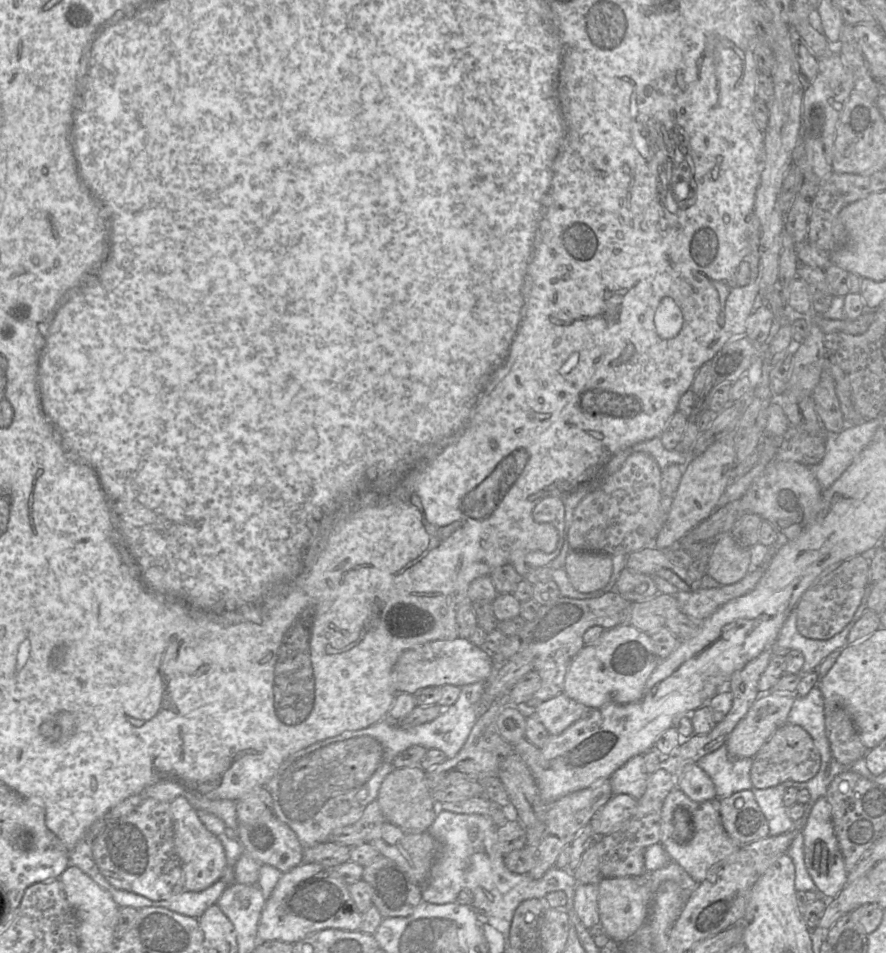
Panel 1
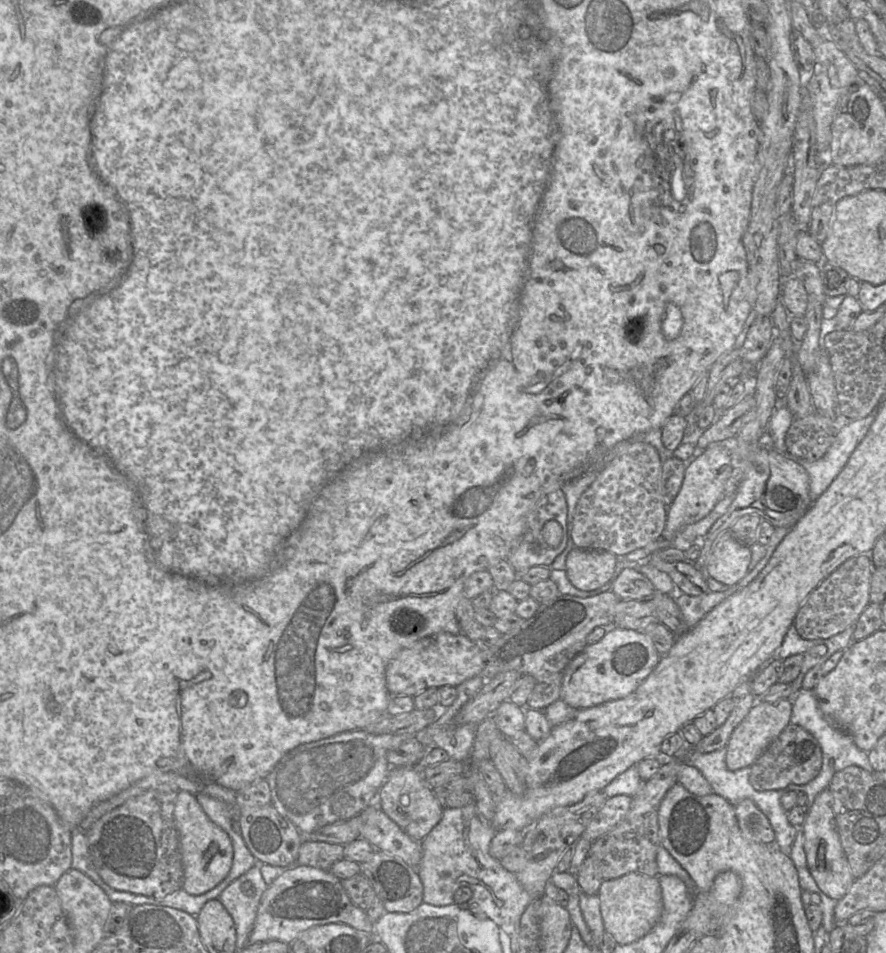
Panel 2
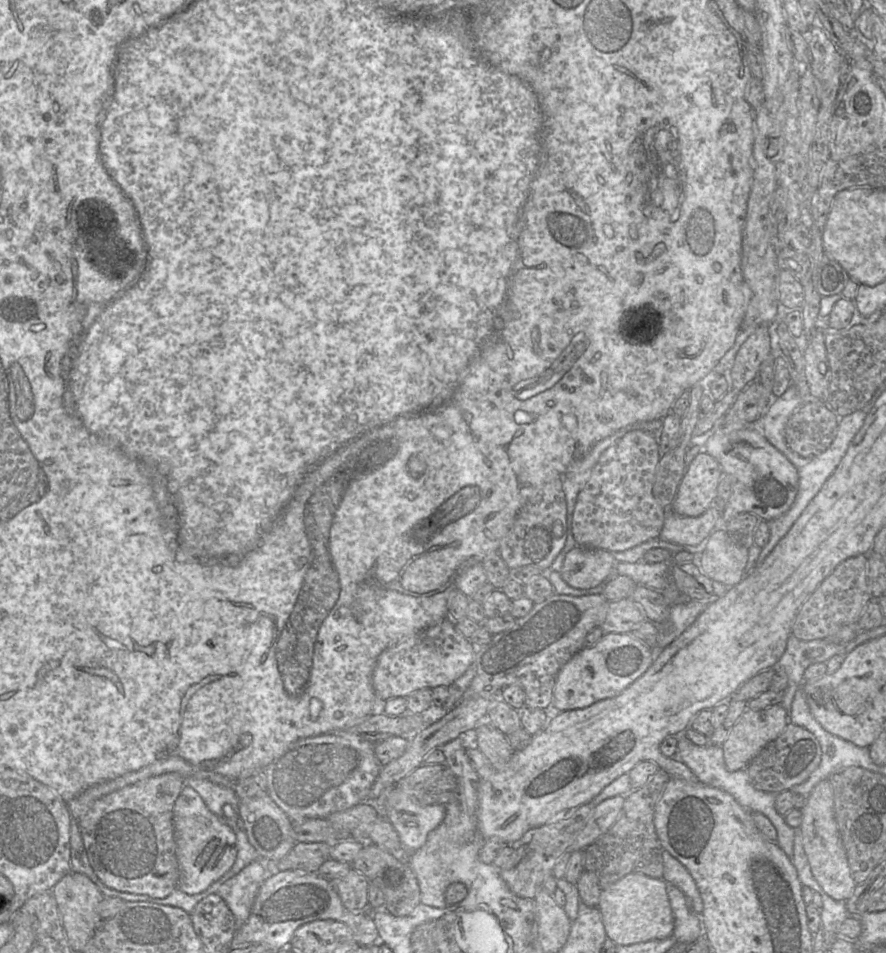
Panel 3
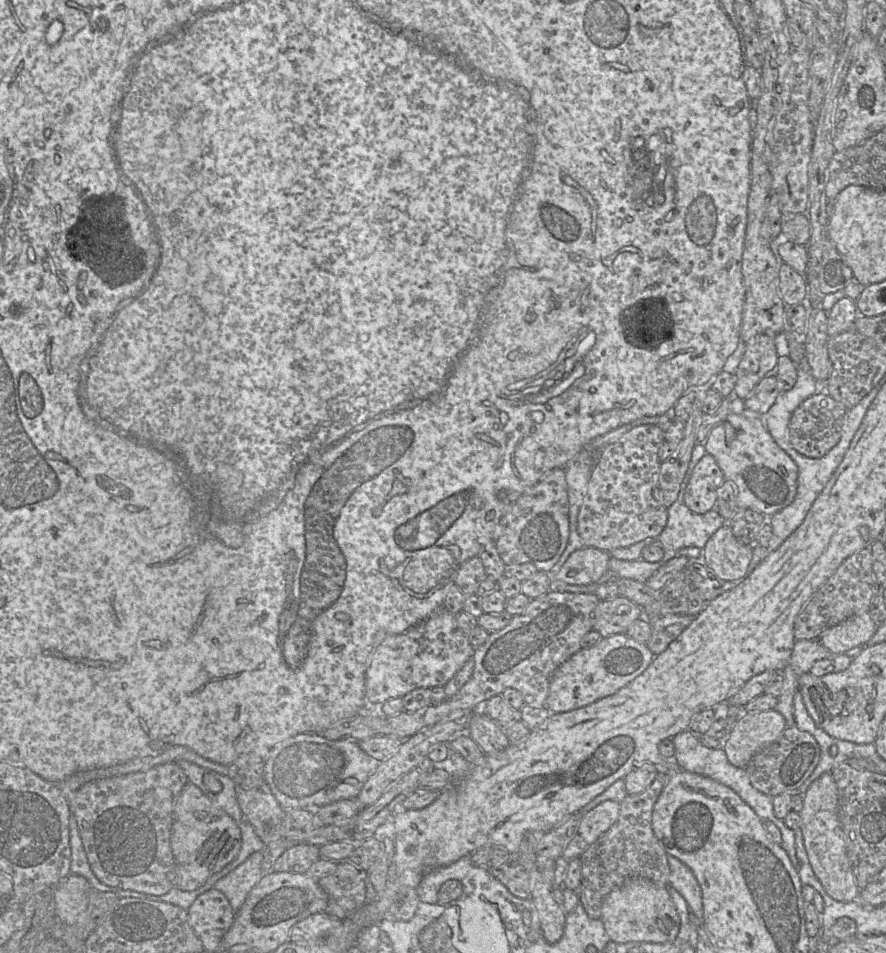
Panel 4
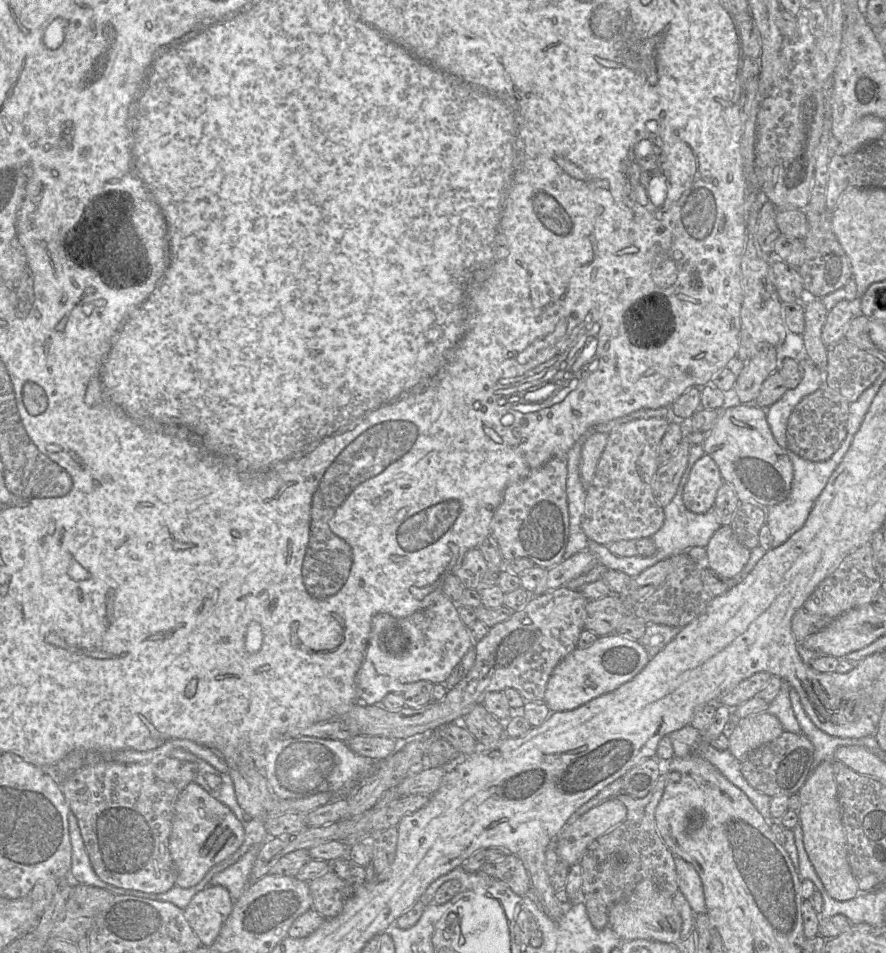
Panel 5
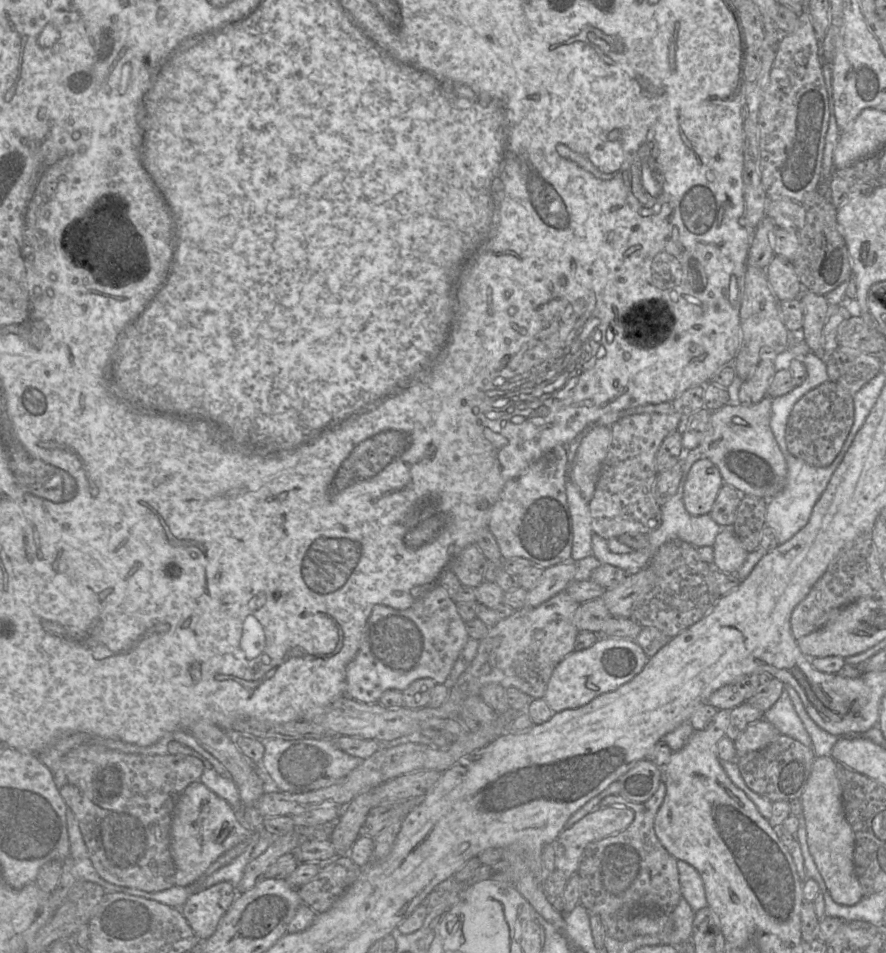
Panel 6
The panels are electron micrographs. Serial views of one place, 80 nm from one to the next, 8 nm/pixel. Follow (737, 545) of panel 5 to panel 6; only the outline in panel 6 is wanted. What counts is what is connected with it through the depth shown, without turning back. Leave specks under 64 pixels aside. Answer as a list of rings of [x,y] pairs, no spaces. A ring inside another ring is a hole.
[[[732,528],[721,529],[712,548],[714,564],[719,571],[726,574],[737,573],[748,556],[748,552],[738,540]]]

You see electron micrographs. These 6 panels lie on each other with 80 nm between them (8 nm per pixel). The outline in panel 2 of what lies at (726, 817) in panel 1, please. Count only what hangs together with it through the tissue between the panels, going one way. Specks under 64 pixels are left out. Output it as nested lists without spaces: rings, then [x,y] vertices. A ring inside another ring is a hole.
[[[749,799],[734,805],[735,816],[742,833],[749,839],[761,843],[774,843],[775,833],[769,819]]]

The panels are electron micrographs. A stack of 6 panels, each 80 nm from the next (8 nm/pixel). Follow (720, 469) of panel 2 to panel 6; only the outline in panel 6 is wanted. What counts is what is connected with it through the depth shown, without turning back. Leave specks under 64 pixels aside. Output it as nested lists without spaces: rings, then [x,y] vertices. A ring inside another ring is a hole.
[[[705,457],[696,461],[684,486],[686,511],[693,516],[709,514],[723,485],[724,480],[715,464]]]

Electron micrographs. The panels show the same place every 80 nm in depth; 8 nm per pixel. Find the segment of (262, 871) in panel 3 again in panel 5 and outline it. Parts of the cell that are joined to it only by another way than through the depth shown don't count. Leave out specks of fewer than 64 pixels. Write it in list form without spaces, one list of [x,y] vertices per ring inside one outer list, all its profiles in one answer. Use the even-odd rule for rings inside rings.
[[[253,845],[236,863],[215,874],[211,886],[226,888],[233,900],[237,900],[250,884],[253,864],[261,850],[261,845]]]

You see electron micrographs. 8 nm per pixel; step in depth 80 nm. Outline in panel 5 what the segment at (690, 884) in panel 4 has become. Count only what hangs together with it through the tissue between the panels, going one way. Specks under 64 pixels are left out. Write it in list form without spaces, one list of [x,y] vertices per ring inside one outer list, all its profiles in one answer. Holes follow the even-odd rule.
[[[674,857],[679,891],[688,901],[695,915],[705,913],[706,905],[702,881],[692,865],[679,857]]]

